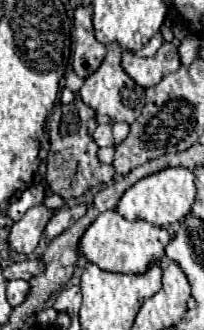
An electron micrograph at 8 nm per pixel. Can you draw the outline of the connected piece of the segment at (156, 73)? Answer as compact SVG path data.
M163 43L153 57L135 57L133 53L123 53L121 67L125 73L141 87L157 85L165 75L177 71L179 67L177 47L173 43Z

